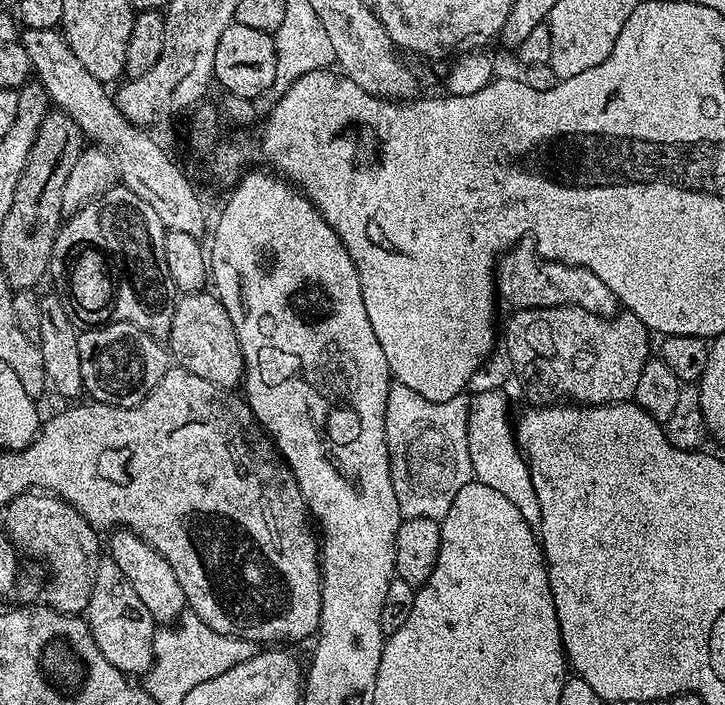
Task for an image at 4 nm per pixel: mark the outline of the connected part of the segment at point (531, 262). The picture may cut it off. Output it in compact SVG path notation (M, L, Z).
M521 242L512 245L501 255L496 265L496 289L501 301L509 304L509 309L553 308L559 304L577 304L590 314L614 316L618 311L618 301L614 290L598 278L589 268L563 264L557 260L545 260L535 243Z

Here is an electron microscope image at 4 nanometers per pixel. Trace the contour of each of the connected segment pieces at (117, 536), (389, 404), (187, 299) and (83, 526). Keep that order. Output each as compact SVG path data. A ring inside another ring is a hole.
M116 530L109 536L112 537L106 540L106 548L107 551L108 548L112 551L109 552L110 558L116 563L118 570L126 574L130 586L134 586L138 594L138 599L146 606L146 610L150 610L150 618L154 618L160 626L172 624L175 620L177 623L186 611L186 601L182 594L182 585L174 575L170 562L166 562L166 558L162 558L162 554L154 550L154 546L138 538L138 534L127 530Z
M393 382L386 394L386 446L390 458L390 478L394 482L394 498L398 498L398 510L403 519L430 518L441 521L454 506L454 498L462 486L473 483L468 445L469 397L461 394L446 402L430 402L422 394L414 394L410 386Z
M211 291L190 292L177 299L171 330L166 337L169 353L173 361L190 374L214 382L214 386L236 390L244 379L244 359L226 306L222 306L219 296Z
M33 490L31 492L23 492L15 496L3 509L4 524L3 531L8 533L9 540L16 545L21 553L24 552L28 556L33 556L36 560L45 560L48 563L48 572L52 577L49 578L48 584L46 580L46 596L48 592L47 607L52 608L56 612L62 614L70 614L71 616L79 616L87 609L92 593L92 573L98 563L98 557L102 552L102 540L99 540L97 529L90 526L90 522L86 522L86 518L82 518L82 514L74 506L70 506L60 496L54 496L50 492L43 490Z

